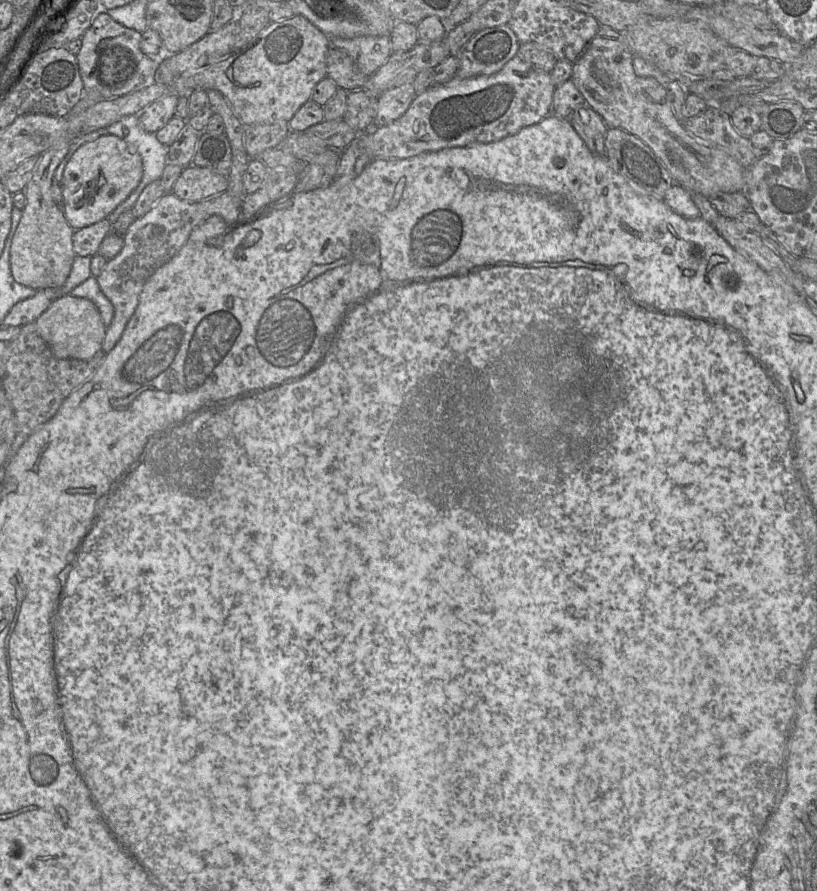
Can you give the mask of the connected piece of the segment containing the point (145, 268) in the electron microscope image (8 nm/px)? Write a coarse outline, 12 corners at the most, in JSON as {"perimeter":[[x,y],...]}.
{"perimeter":[[228,192],[165,193],[129,226],[96,277],[114,307],[102,355],[121,338],[149,277],[210,216],[242,220]]}

